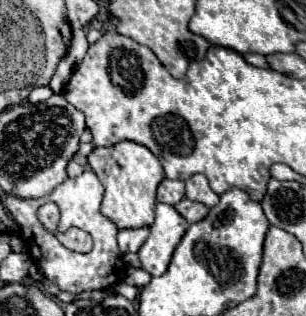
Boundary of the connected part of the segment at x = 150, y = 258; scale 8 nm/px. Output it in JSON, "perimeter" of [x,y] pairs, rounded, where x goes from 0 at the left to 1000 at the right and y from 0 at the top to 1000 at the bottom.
{"perimeter":[[[513,646],[493,741],[454,785],[467,854],[480,854],[493,873],[533,867],[611,722],[618,722],[611,696],[565,652]]]}

